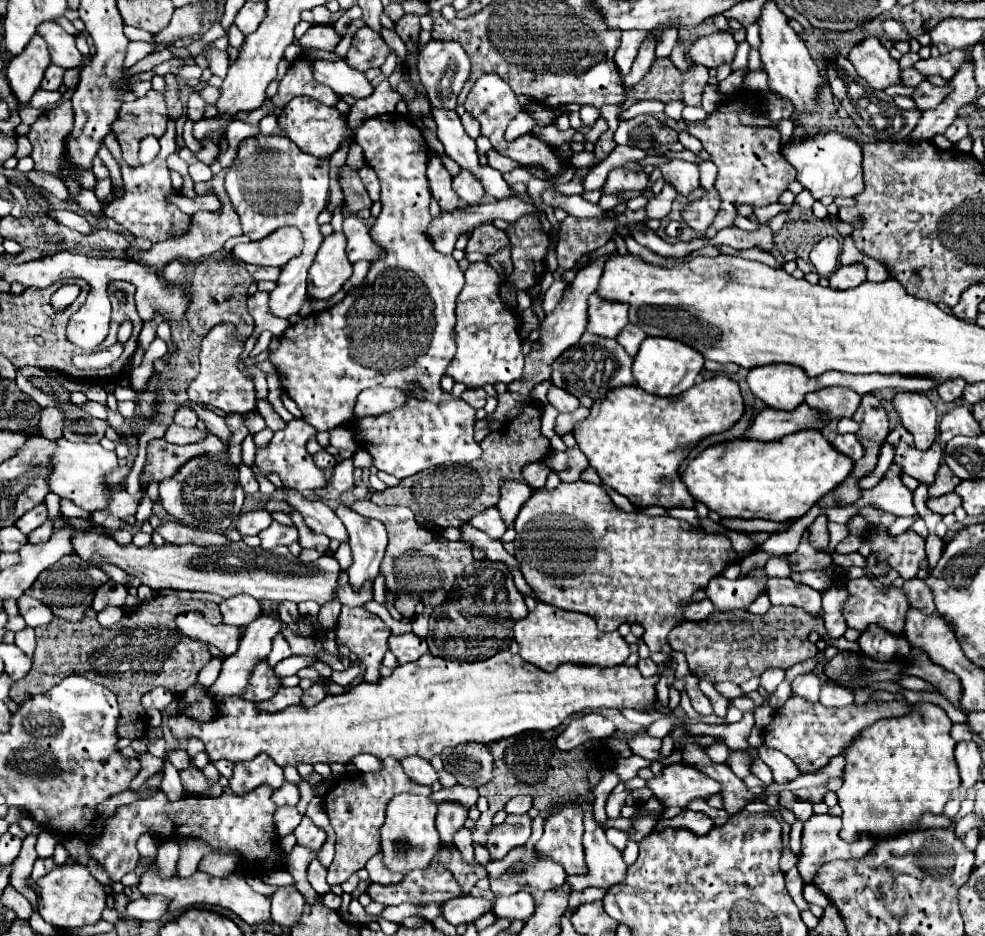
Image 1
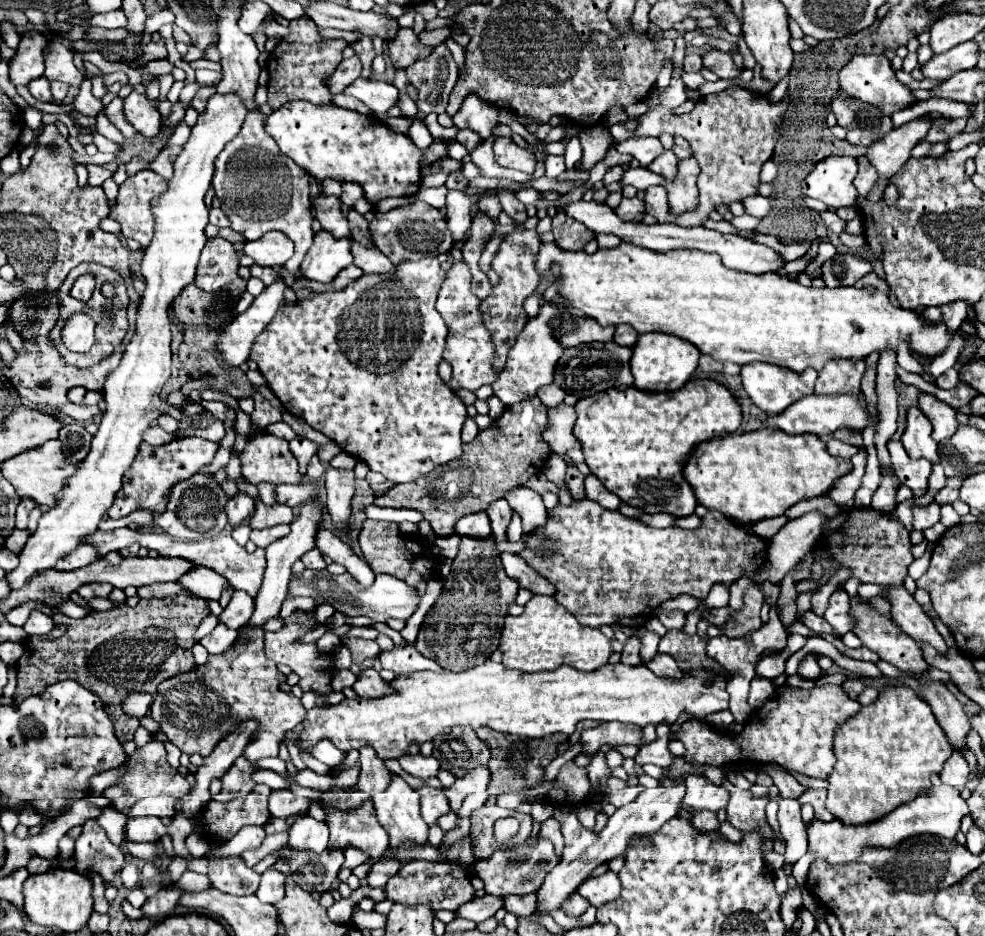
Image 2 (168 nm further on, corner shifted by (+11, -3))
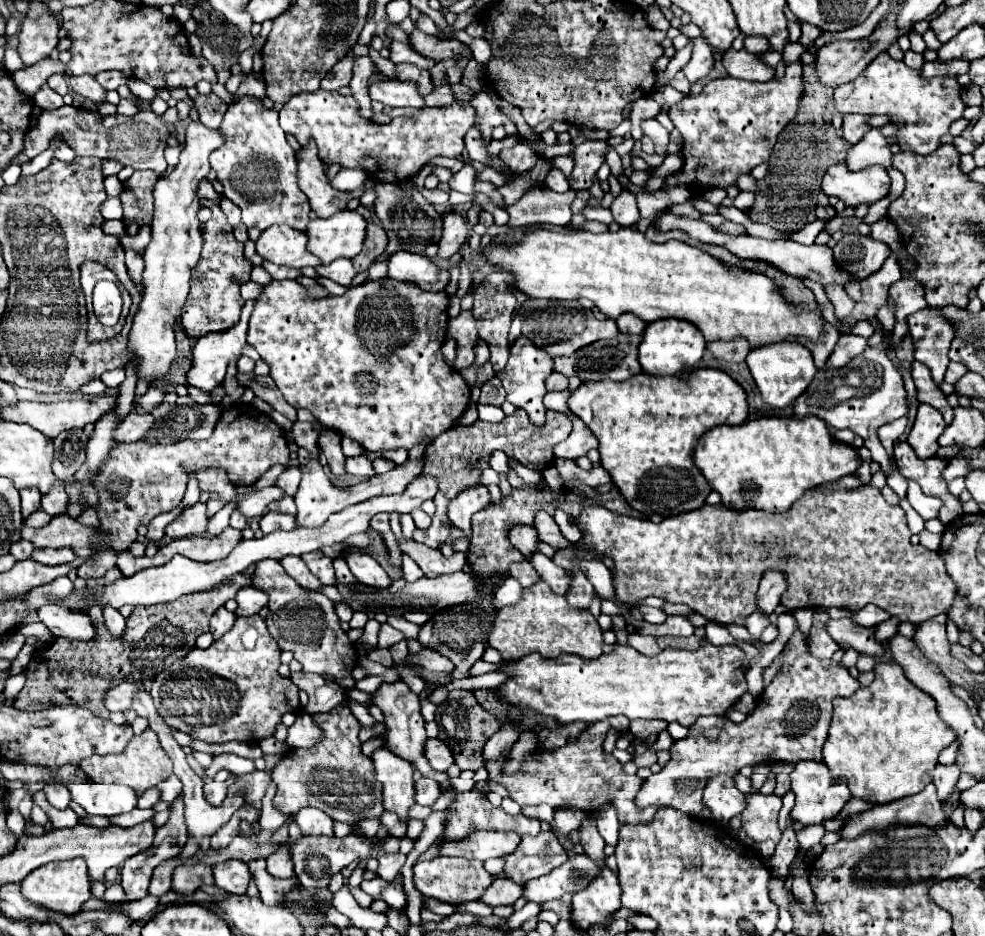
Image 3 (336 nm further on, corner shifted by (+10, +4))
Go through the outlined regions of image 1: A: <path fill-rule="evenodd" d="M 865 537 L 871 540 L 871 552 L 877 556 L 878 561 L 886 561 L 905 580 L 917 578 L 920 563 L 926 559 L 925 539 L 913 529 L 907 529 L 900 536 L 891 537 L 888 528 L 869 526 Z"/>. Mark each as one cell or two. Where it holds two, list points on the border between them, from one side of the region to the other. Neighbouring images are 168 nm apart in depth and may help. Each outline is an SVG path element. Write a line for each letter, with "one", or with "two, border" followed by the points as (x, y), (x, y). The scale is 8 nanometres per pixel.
A: one

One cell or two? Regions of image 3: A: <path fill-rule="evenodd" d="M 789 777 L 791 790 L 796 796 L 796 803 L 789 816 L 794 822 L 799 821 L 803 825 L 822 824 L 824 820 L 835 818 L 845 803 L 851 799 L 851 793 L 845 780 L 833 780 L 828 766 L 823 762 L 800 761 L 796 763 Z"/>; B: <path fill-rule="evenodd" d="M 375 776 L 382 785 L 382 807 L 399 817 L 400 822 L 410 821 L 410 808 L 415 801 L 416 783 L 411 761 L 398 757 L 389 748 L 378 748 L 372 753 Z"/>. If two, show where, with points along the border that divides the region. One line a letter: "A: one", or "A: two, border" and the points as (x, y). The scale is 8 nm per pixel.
A: one
B: one

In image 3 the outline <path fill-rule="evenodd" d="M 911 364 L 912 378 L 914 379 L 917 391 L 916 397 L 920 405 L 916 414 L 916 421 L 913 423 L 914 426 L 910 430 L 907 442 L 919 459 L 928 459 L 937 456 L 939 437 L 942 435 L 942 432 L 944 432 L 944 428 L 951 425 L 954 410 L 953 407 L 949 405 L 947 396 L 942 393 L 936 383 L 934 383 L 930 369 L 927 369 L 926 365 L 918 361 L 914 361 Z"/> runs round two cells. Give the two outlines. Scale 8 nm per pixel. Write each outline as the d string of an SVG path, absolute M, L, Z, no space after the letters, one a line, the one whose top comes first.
M914 361L912 364L912 378L916 385L917 401L919 403L927 403L942 414L942 418L946 422L947 426L950 426L953 421L953 407L949 405L947 396L942 393L939 387L934 383L930 369L926 368L926 365Z
M919 403L916 421L908 435L908 445L919 459L937 456L939 437L947 427L942 414L927 403Z

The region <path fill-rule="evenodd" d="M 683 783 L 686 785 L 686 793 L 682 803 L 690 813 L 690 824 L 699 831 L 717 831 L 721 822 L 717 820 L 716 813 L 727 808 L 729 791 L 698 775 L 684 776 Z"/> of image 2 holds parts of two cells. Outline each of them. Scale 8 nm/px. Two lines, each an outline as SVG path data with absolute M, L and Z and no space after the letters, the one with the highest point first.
M692 774L684 776L683 783L686 785L686 793L682 803L686 810L703 811L705 809L717 813L718 810L727 808L730 795L724 786L717 786L703 776Z
M688 809L690 813L690 824L699 831L714 832L719 829L721 822L717 820L717 814L710 812L710 810L695 811L695 809Z

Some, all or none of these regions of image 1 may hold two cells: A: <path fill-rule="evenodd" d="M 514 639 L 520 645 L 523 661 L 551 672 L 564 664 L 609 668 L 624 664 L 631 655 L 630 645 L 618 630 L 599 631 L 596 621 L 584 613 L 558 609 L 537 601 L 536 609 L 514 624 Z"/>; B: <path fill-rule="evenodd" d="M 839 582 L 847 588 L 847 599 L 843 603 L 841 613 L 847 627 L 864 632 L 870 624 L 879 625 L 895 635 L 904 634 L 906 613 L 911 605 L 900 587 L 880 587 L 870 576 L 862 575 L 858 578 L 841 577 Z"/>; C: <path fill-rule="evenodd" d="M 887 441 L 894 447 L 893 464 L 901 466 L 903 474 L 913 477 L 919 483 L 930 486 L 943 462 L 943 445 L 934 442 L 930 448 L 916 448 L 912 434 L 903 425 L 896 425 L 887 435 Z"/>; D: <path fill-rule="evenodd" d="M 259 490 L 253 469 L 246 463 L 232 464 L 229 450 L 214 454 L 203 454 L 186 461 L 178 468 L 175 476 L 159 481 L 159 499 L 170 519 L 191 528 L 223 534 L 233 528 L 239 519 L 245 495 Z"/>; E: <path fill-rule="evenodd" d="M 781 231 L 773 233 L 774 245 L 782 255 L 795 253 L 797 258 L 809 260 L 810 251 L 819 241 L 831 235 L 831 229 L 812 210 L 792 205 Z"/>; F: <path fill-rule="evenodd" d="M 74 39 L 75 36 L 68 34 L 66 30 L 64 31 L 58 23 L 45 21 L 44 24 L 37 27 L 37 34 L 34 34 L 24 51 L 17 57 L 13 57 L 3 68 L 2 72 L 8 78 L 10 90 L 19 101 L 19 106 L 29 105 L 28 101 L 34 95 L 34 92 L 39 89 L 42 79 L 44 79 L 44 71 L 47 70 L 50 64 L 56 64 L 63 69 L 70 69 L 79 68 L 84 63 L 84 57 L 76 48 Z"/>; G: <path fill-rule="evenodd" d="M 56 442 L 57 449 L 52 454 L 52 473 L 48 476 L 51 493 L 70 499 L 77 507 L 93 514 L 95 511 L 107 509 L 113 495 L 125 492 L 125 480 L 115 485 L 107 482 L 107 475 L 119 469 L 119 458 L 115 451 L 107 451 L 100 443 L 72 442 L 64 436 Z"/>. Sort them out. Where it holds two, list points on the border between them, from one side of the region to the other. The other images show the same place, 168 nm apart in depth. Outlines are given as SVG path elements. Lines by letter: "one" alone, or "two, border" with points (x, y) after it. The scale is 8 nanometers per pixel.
A: one
B: one
C: one
D: two, border (237, 466), (238, 479), (245, 494)
E: one
F: two, border (37, 35), (45, 42), (51, 63)
G: one

